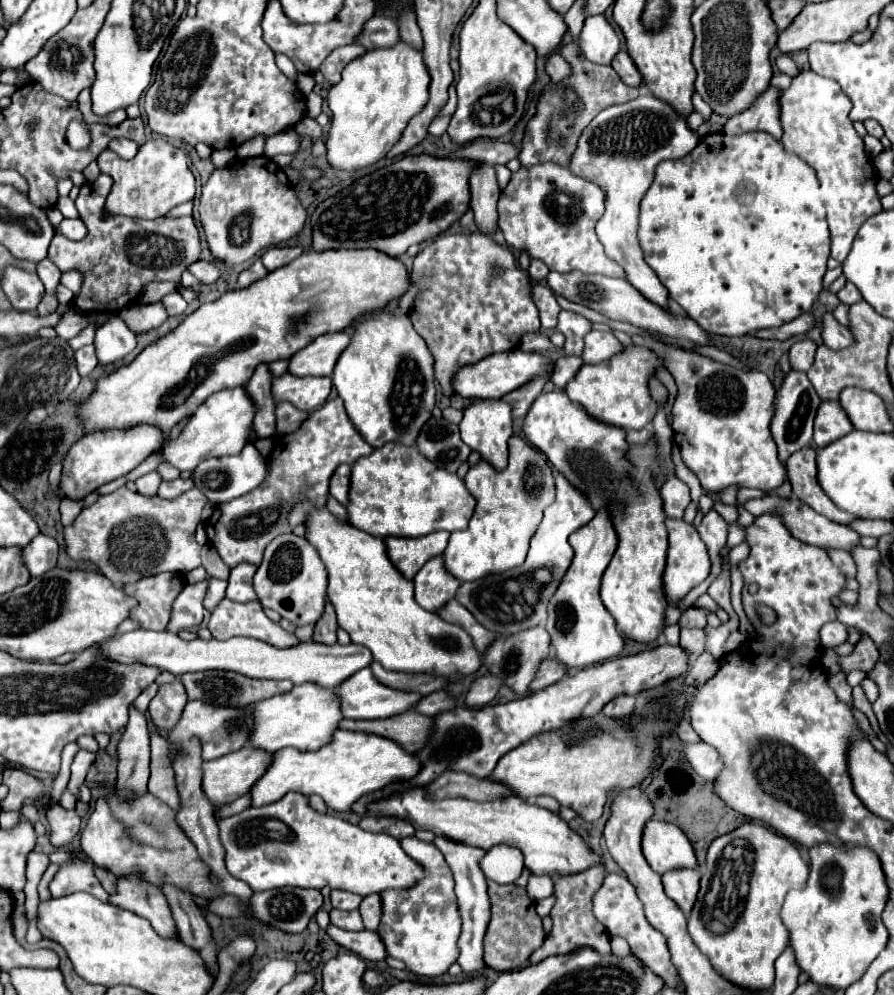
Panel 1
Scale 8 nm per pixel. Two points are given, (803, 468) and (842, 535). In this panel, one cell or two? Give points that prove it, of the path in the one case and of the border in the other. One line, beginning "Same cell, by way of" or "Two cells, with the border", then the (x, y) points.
Two cells, with the border (794, 495), (801, 502), (807, 503), (816, 513), (824, 515), (824, 517), (836, 523), (848, 525)

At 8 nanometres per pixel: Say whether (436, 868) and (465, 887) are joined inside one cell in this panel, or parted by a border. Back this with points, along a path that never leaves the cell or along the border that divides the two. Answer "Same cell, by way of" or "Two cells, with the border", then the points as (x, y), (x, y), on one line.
Two cells, with the border (433, 842), (440, 849), (441, 854), (444, 855), (445, 862), (448, 863), (449, 870), (452, 870), (453, 873), (455, 892), (462, 920), (458, 941)

